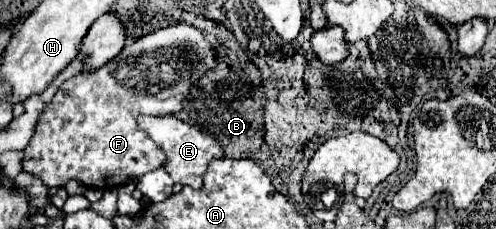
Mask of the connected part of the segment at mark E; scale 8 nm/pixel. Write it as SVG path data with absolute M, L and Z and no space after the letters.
M140 116L138 124L146 132L146 136L152 138L162 148L162 152L166 154L164 168L170 174L170 178L178 184L200 188L202 186L202 174L204 174L208 162L212 158L222 156L222 148L214 138L210 138L208 134L198 130L196 126L190 126L182 120L178 120L176 116Z

